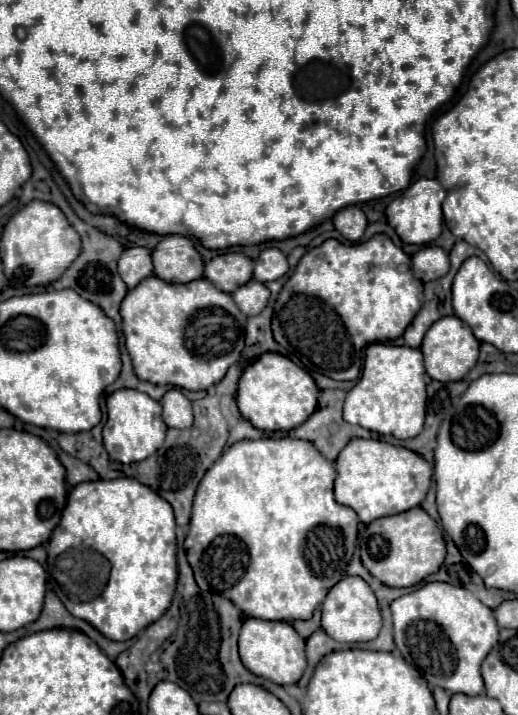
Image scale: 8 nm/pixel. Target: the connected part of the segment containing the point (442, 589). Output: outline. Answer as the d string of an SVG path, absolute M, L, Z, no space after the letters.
M428 582L390 604L394 616L394 642L402 658L414 666L430 686L478 696L484 692L480 664L498 642L494 612L464 586Z

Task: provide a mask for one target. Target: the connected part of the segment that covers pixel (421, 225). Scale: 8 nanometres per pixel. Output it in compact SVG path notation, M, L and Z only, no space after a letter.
M420 178L410 184L402 194L398 194L386 208L388 224L396 230L402 242L408 244L430 244L442 232L442 200L446 198L446 190L438 180Z

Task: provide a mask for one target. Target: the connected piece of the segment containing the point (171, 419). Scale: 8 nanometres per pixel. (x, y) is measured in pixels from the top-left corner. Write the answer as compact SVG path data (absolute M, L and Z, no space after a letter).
M172 388L164 394L164 398L160 400L164 412L162 418L168 426L172 428L188 428L192 426L192 402L178 390Z

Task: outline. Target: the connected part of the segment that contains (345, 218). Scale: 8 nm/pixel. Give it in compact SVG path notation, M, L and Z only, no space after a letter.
M352 204L352 206L346 206L342 208L336 216L334 216L334 226L336 230L350 242L358 242L366 230L366 214L362 212L360 206Z

